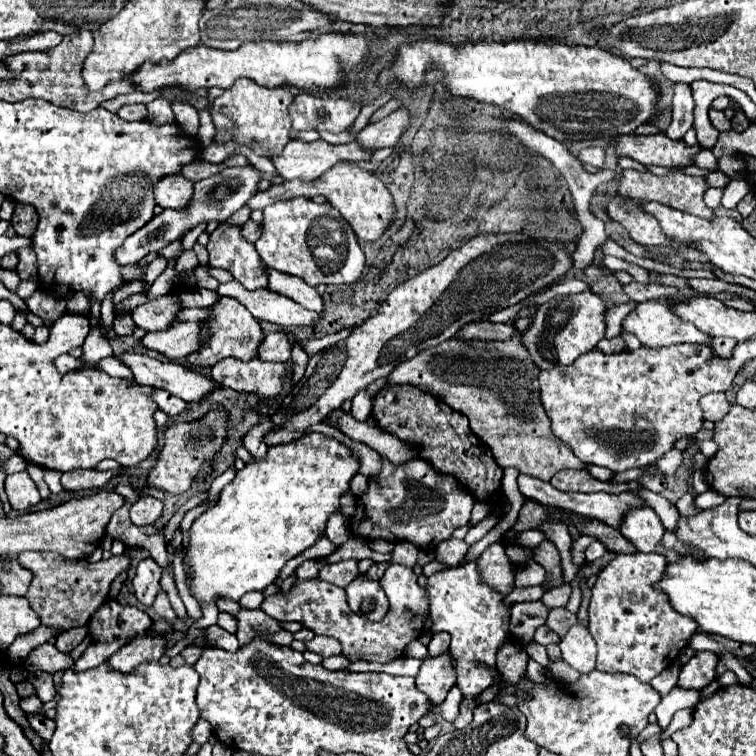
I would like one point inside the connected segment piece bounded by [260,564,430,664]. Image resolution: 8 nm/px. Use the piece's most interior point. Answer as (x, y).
(320, 606)

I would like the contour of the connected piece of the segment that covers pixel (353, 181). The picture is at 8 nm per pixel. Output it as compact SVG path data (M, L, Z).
M338 162L334 164L330 170L326 170L320 178L312 180L312 182L304 182L304 180L292 180L292 182L284 182L284 184L274 184L272 188L258 192L258 196L254 196L254 200L250 200L248 206L256 208L266 208L278 200L288 200L294 196L324 196L342 216L344 220L352 226L354 234L360 240L378 240L382 236L382 232L392 224L394 218L394 204L392 204L392 196L386 190L386 186L378 180L378 176L374 176L372 172L366 172L362 168L358 168L356 164L346 164L346 162Z

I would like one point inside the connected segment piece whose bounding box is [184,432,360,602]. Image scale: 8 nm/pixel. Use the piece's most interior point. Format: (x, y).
(276, 507)

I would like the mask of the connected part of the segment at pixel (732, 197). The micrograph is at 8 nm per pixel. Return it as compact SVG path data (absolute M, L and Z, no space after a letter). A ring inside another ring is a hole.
M736 178L736 180L732 180L726 188L724 188L724 196L722 196L722 206L726 208L726 210L732 210L732 208L736 208L736 204L746 196L750 192L750 188L748 188L748 184L742 180L742 178Z

